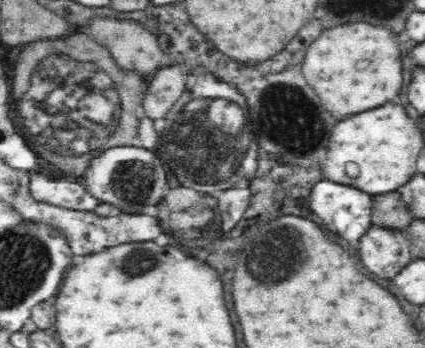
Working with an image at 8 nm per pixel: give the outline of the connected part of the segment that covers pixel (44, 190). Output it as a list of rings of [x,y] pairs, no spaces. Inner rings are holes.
[[[30,174],[28,195],[38,203],[47,203],[74,210],[94,210],[100,204],[82,184],[70,180],[48,178],[46,174]]]

